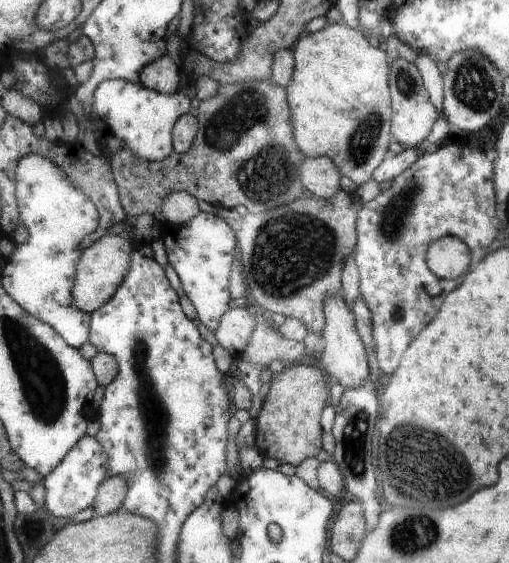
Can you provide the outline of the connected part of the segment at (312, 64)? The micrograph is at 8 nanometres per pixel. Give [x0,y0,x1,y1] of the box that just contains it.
[287,22,394,186]

